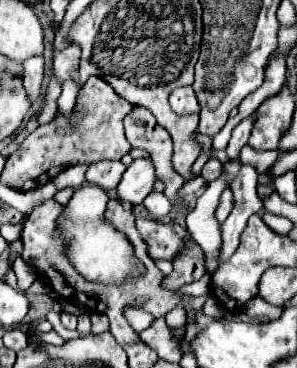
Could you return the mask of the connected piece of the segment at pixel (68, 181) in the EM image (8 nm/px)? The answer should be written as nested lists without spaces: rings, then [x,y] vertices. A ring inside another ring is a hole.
[[[76,164],[76,166],[70,166],[66,170],[62,170],[54,180],[52,184],[62,190],[62,188],[80,188],[84,184],[84,174],[86,174],[86,168],[88,164]]]

